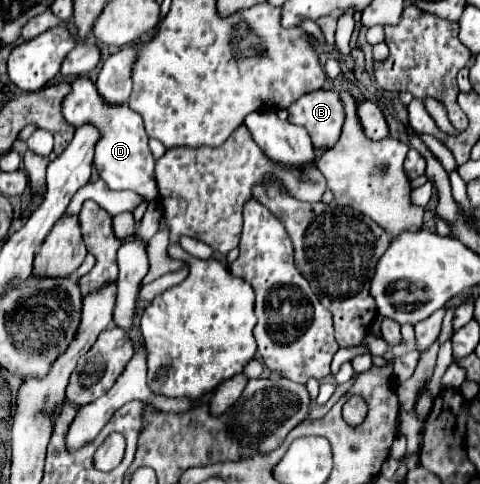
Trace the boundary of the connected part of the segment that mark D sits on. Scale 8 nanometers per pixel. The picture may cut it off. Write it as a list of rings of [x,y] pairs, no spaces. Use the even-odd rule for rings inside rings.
[[[77,78],[73,84],[71,94],[63,102],[63,116],[75,128],[89,123],[98,127],[101,140],[95,148],[95,168],[99,176],[111,190],[131,190],[145,200],[155,200],[157,184],[155,184],[155,158],[147,146],[147,132],[143,128],[143,120],[137,112],[133,112],[127,104],[109,106],[99,96],[95,84],[89,78]]]

